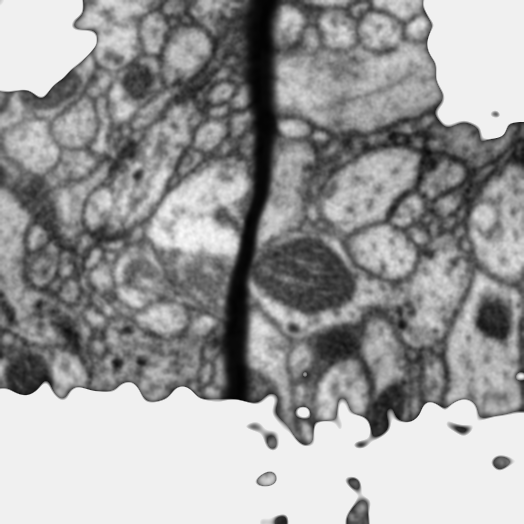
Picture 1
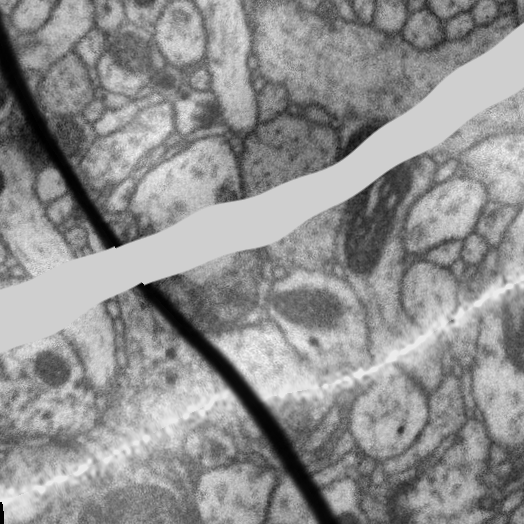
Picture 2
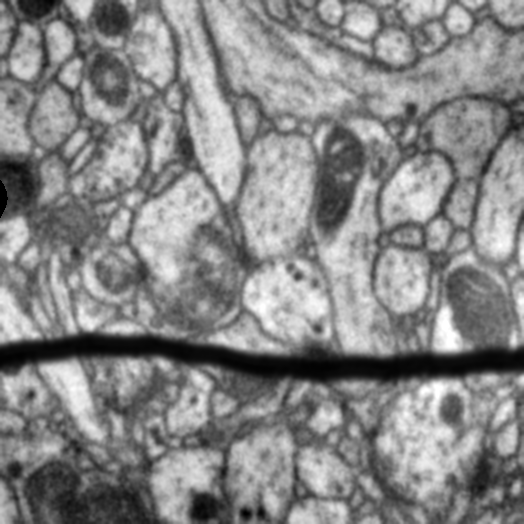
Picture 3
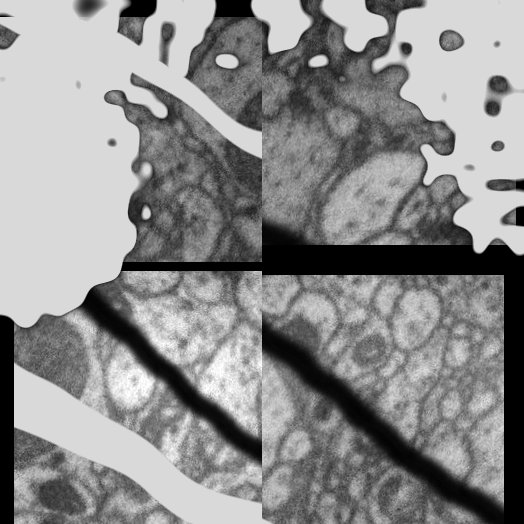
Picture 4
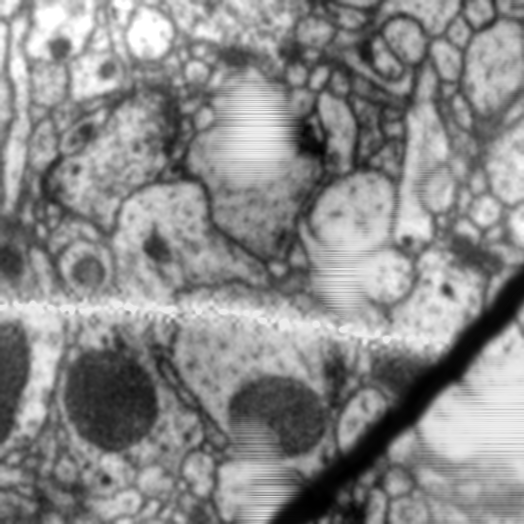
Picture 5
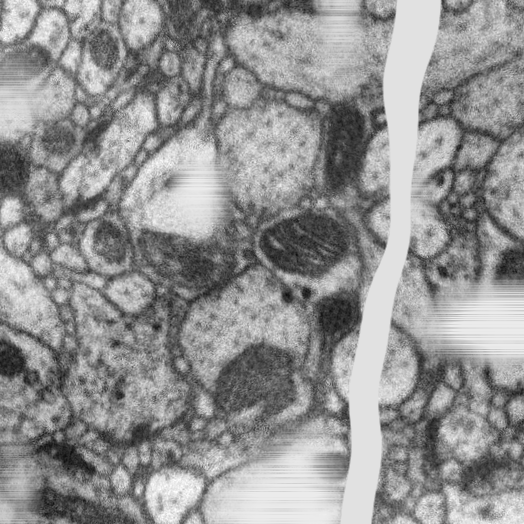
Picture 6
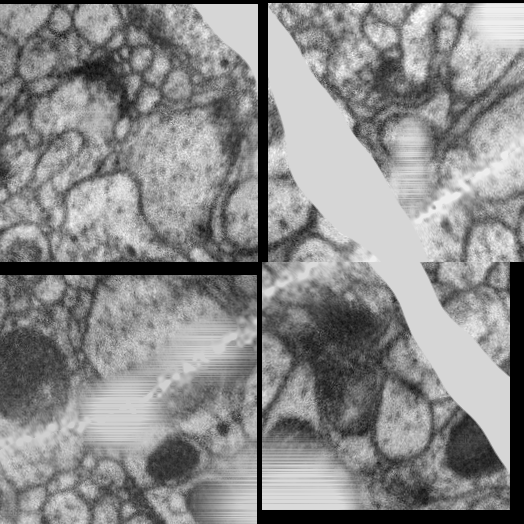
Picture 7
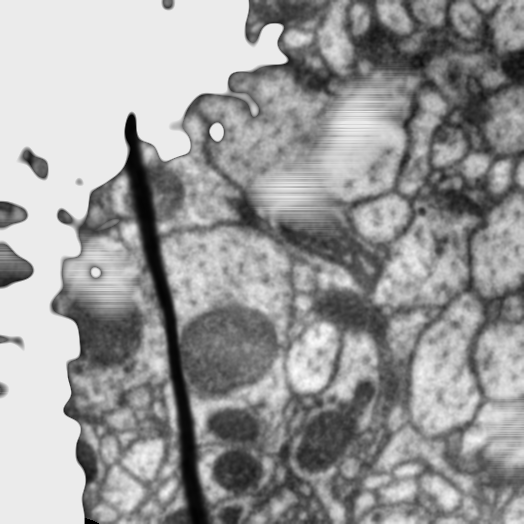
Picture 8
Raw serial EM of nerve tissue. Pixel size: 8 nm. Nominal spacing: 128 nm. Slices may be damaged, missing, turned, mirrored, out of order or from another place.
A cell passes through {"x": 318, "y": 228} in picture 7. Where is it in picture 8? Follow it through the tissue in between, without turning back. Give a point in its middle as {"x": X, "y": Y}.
{"x": 432, "y": 108}

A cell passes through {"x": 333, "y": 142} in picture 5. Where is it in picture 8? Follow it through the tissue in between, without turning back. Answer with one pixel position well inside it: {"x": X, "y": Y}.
{"x": 336, "y": 48}

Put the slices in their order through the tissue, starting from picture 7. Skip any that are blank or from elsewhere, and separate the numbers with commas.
7, 5, 8, 4, 1, 6, 2, 3

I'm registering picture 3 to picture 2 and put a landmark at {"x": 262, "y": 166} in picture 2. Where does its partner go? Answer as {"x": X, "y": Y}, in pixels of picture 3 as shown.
{"x": 251, "y": 199}

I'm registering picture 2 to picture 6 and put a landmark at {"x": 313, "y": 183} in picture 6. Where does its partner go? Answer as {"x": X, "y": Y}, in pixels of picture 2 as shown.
{"x": 344, "y": 248}

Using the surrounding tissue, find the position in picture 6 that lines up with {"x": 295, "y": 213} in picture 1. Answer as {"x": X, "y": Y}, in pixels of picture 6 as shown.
{"x": 309, "y": 187}

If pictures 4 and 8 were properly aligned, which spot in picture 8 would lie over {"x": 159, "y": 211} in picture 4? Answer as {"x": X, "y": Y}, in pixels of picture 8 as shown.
{"x": 144, "y": 392}

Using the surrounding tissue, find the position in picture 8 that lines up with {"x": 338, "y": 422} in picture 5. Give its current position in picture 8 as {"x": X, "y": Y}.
{"x": 288, "y": 355}

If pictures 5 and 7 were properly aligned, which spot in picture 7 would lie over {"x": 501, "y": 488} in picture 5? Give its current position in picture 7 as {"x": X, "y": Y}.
{"x": 435, "y": 473}

